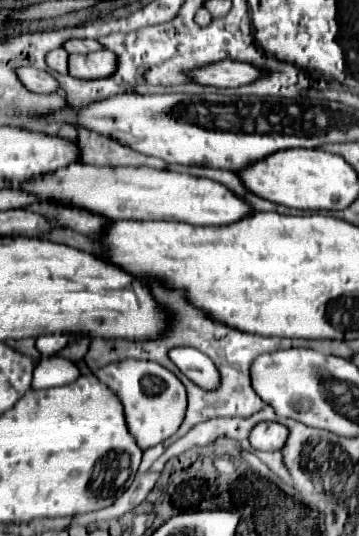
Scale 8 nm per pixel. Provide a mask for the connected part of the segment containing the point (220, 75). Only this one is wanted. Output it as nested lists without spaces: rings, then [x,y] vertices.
[[[221,60],[209,66],[203,66],[201,70],[191,70],[191,78],[197,84],[205,86],[245,86],[255,80],[259,80],[265,74],[265,70],[259,70],[253,64],[235,62],[235,60]]]

